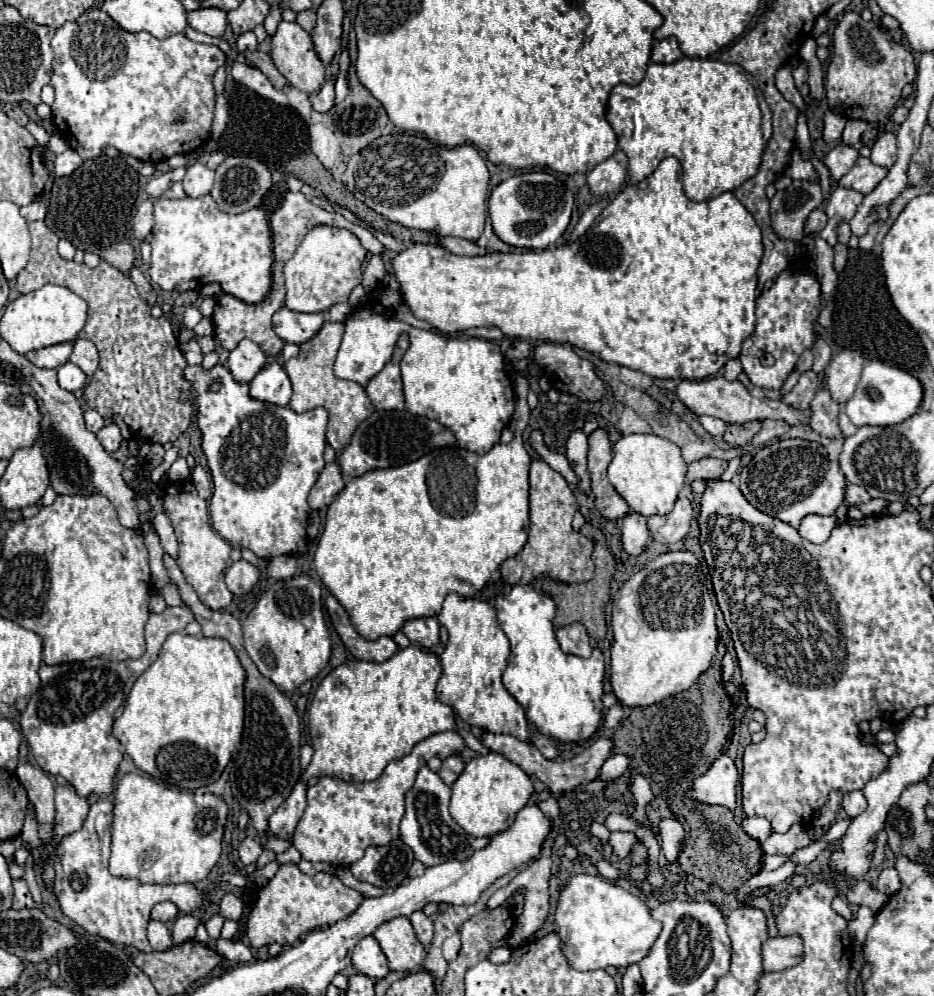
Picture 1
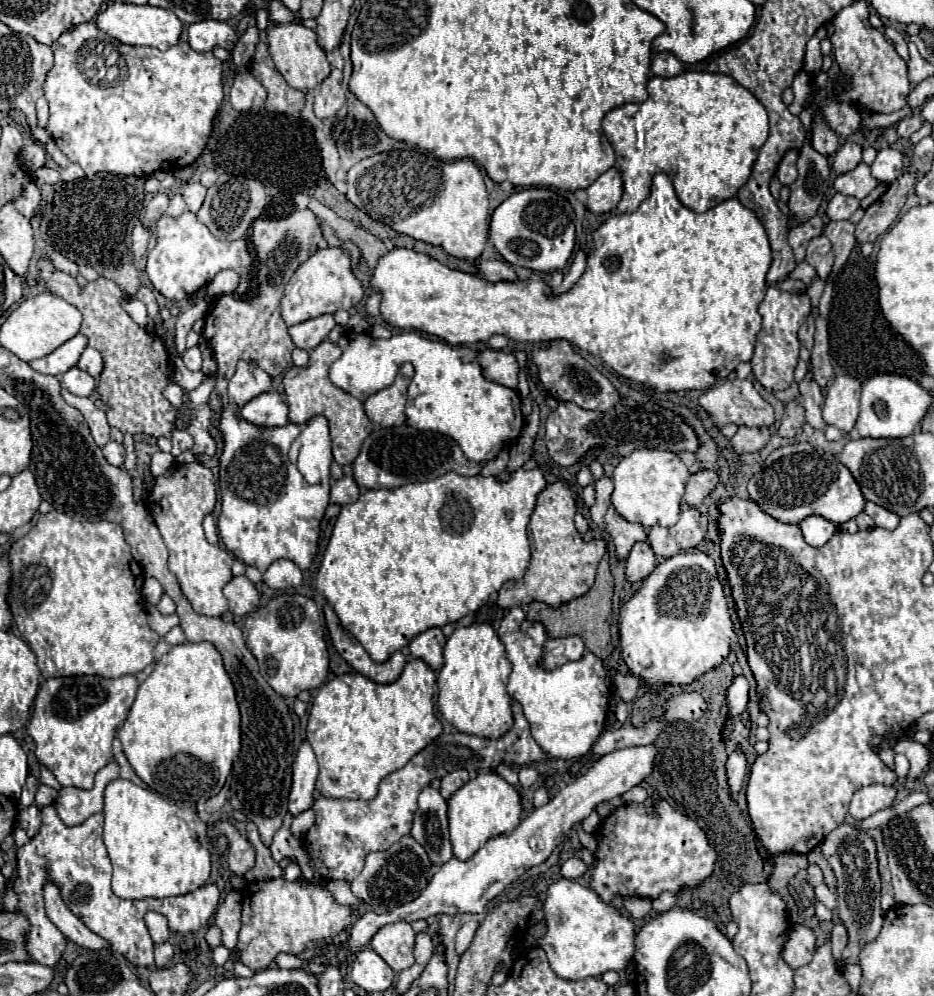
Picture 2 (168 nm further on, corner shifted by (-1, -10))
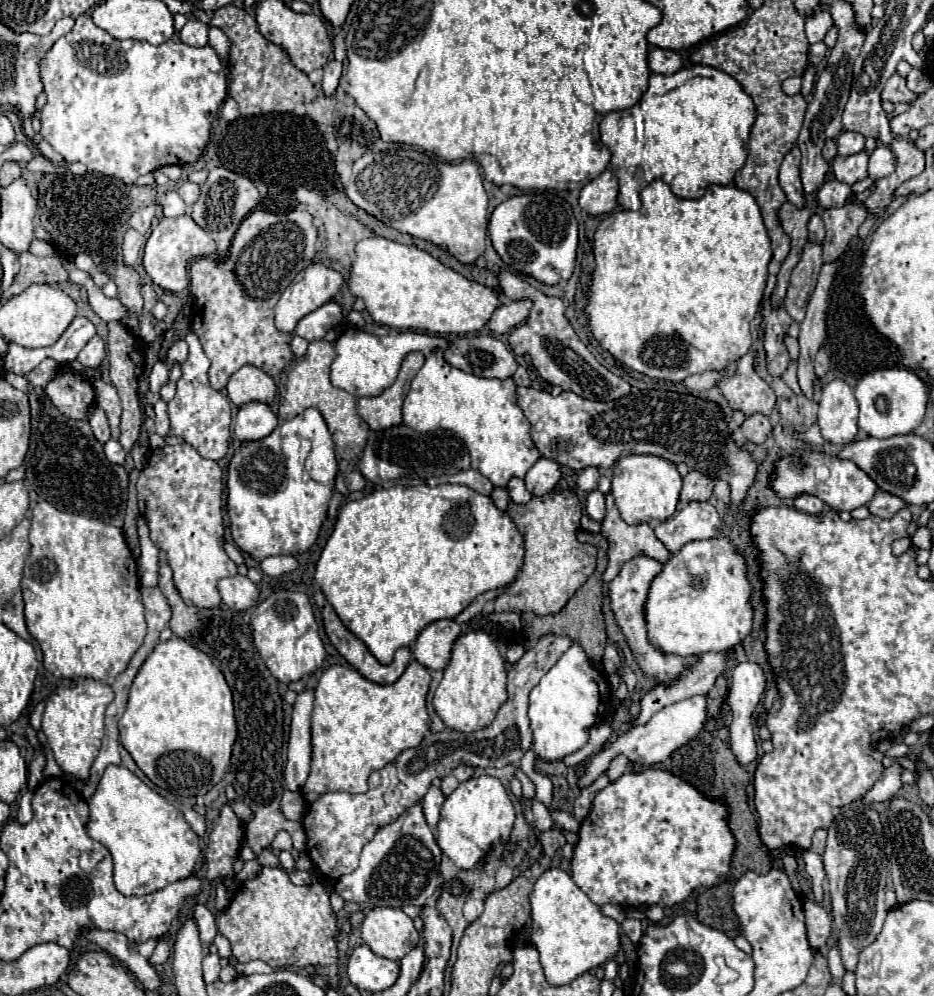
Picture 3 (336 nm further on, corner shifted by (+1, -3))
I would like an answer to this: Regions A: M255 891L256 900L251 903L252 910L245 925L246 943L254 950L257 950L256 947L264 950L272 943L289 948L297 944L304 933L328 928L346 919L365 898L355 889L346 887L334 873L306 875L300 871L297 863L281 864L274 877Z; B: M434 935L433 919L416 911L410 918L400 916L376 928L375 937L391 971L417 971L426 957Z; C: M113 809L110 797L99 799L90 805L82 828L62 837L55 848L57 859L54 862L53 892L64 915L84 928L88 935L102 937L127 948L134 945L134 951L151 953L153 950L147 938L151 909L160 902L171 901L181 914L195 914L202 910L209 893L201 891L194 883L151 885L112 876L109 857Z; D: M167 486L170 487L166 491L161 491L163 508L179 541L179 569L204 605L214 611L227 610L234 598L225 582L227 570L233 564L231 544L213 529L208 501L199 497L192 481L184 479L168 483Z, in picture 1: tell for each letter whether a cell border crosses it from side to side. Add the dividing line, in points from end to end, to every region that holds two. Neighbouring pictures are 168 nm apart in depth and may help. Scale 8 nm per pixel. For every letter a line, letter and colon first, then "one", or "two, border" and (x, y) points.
A: one
B: two, border (409, 918), (417, 939), (427, 949)
C: one
D: one

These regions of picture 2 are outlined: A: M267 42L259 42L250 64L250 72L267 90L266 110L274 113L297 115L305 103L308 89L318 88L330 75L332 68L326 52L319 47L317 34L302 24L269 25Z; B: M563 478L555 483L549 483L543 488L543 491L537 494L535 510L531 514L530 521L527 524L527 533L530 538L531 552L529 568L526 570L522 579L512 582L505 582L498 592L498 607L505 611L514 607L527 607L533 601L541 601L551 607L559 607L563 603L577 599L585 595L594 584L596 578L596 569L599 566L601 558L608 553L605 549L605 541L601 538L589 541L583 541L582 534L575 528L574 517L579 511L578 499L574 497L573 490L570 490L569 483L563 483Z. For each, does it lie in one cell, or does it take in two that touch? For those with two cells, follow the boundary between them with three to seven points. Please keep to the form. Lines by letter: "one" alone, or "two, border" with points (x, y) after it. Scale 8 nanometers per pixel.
A: two, border (268, 44), (267, 50), (276, 70), (290, 86), (305, 92)
B: one

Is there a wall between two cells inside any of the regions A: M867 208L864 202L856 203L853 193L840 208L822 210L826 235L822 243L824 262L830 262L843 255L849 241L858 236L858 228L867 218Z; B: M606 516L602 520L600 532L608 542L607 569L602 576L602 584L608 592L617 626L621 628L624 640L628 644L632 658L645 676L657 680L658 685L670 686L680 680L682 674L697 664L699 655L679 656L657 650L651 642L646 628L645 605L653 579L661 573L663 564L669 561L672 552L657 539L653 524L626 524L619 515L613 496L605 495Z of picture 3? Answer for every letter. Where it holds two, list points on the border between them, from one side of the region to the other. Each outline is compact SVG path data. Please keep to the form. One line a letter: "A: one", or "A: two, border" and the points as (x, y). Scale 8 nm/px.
A: one
B: two, border (662, 565), (648, 555), (636, 555), (628, 559), (605, 586)

